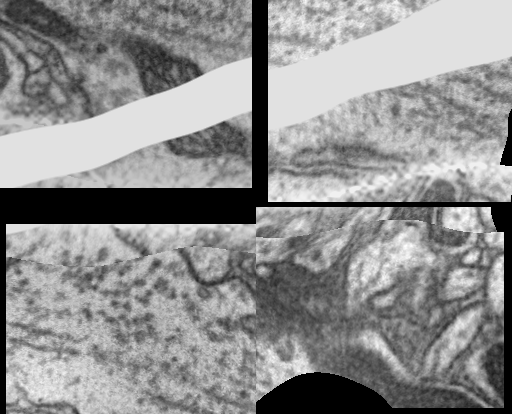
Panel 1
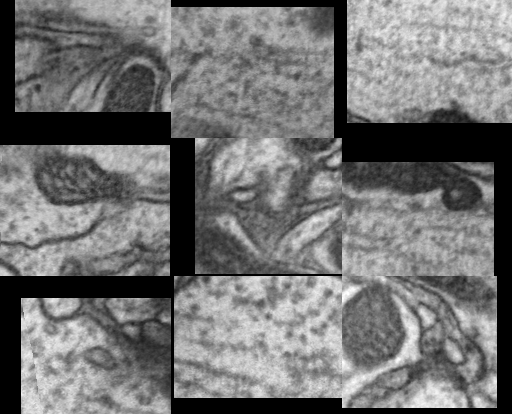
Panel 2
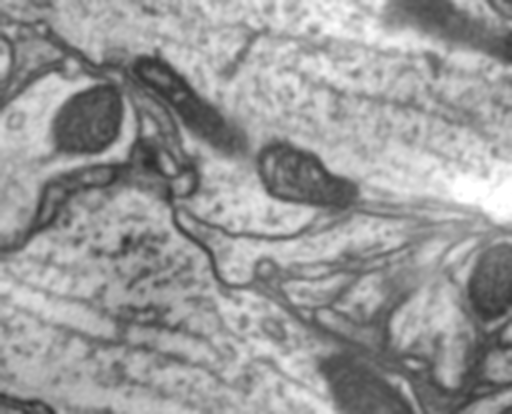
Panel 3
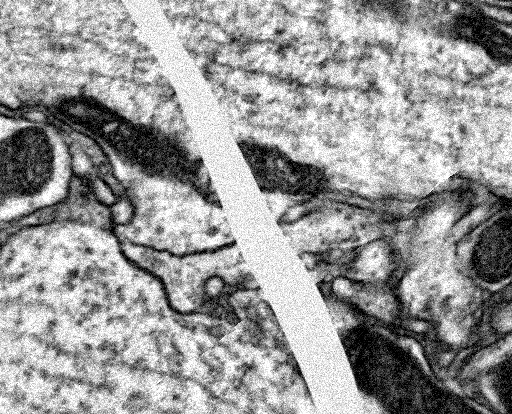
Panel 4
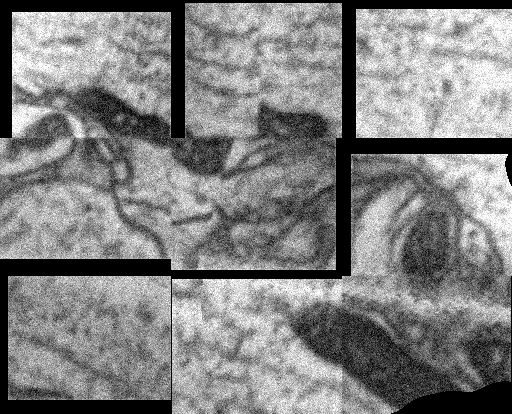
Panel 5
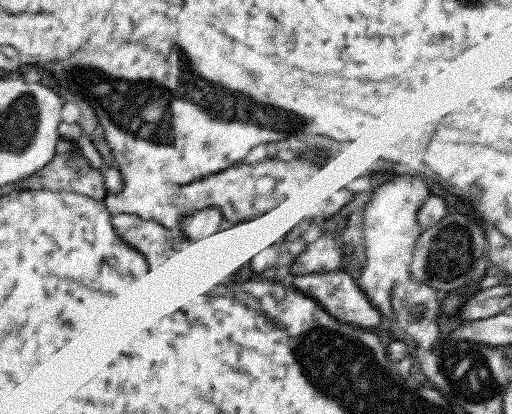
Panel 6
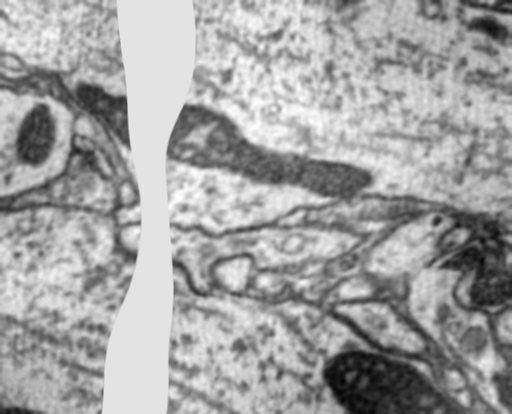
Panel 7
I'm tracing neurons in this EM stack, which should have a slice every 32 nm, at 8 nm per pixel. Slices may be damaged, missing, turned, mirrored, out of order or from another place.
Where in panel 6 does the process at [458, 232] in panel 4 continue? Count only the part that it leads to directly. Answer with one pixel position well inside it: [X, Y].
[438, 208]

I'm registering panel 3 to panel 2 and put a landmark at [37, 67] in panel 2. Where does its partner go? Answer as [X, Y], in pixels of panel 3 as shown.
[411, 237]

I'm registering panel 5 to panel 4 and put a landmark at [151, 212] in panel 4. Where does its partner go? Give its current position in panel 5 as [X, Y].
[145, 171]

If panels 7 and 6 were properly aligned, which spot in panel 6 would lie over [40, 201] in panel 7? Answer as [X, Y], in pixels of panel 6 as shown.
[37, 188]

